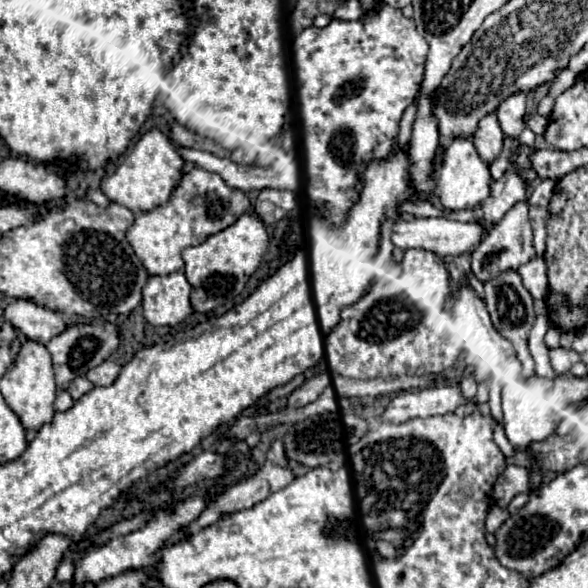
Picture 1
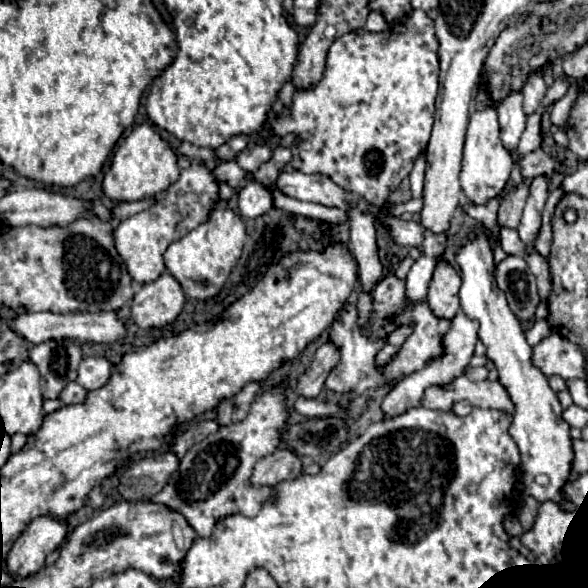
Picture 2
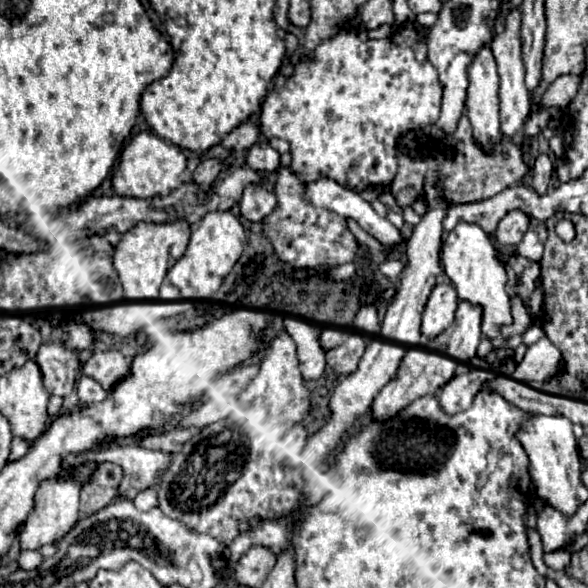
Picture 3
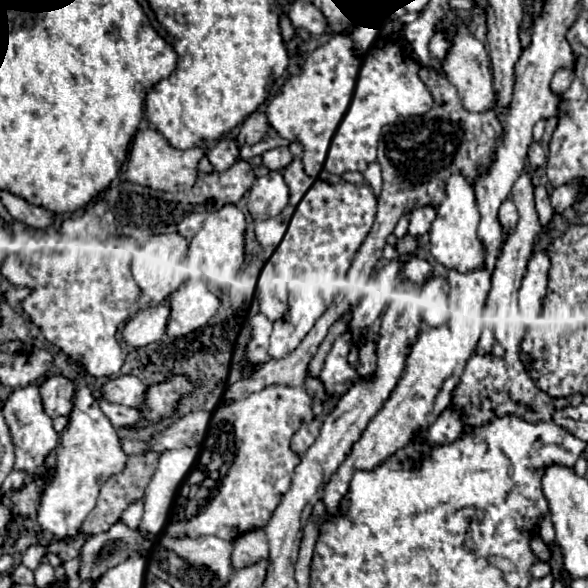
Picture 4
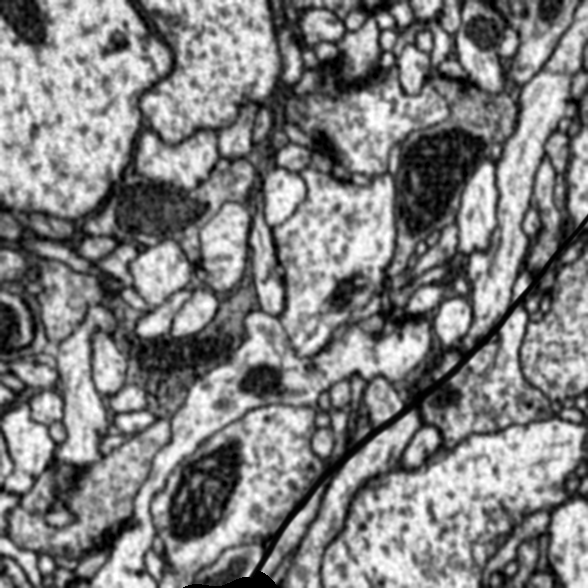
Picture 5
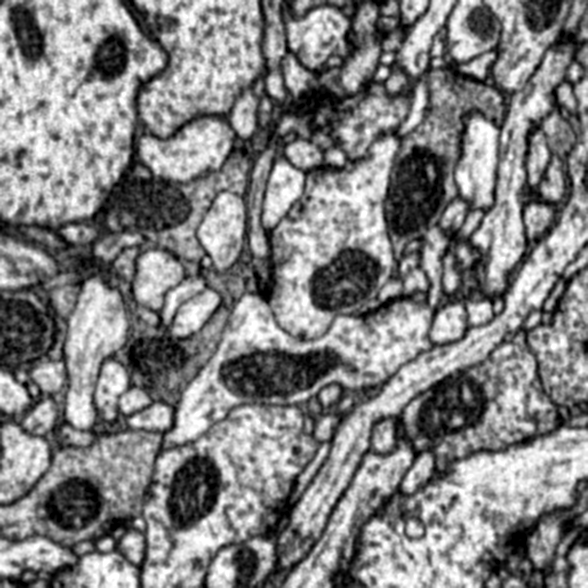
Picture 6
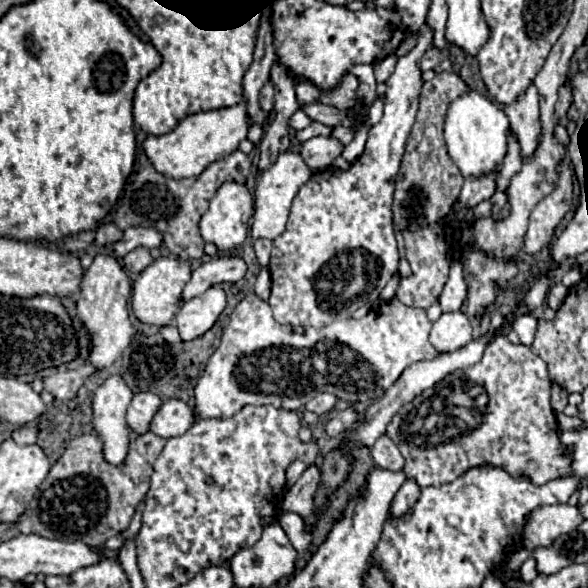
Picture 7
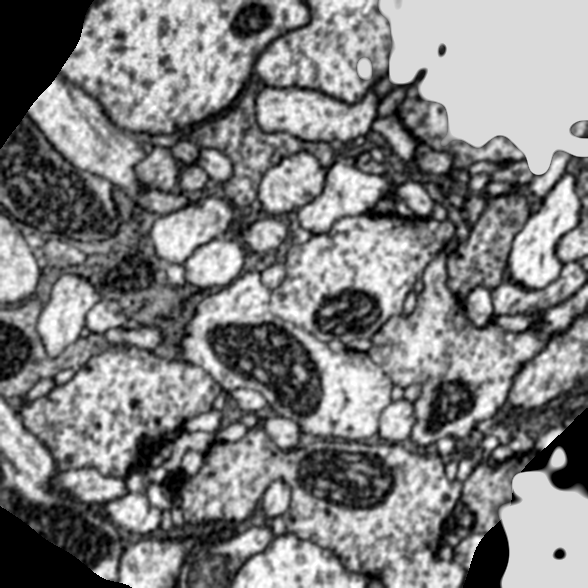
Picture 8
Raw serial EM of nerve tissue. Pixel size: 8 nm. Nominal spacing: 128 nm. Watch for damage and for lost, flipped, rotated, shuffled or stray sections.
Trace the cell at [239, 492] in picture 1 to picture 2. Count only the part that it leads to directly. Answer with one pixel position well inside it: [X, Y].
[271, 470]

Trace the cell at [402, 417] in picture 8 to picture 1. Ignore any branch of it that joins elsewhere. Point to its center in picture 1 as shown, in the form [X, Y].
[428, 275]

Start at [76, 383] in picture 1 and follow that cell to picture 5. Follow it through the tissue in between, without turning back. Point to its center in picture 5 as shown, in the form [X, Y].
[131, 423]

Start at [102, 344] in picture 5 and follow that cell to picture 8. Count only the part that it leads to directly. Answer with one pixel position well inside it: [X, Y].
[61, 321]

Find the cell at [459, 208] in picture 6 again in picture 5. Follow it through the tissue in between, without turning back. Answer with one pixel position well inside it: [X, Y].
[446, 249]

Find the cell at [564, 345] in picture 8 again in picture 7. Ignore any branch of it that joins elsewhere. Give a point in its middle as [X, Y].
[543, 221]

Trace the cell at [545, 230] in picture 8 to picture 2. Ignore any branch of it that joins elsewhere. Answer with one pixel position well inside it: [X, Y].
[545, 440]

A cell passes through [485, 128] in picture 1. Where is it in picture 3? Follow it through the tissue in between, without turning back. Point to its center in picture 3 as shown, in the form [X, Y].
[515, 101]

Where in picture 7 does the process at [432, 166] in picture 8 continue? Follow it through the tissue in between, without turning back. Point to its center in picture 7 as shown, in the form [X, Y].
[345, 96]

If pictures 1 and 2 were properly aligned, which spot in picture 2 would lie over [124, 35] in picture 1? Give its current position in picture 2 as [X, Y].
[117, 39]

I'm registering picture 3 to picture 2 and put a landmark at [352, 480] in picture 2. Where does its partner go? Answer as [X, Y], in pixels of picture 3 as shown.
[350, 467]

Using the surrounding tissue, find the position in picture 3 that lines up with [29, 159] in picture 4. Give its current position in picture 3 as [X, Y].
[22, 166]

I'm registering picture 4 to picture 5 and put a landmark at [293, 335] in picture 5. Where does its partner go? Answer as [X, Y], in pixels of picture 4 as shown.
[283, 326]

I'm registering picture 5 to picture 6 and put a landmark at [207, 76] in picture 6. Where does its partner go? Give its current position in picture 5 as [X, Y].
[209, 77]

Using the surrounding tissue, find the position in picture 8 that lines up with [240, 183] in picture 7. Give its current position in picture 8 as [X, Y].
[311, 172]

